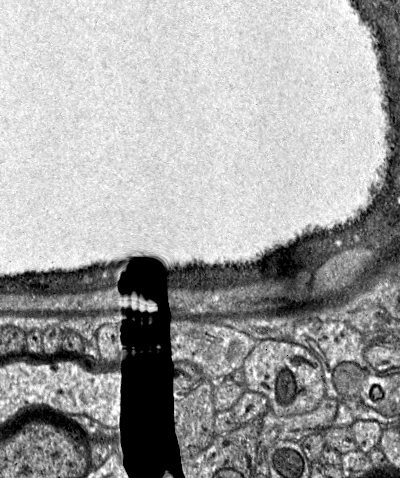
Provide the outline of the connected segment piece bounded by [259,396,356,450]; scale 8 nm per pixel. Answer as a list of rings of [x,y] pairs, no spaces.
[[[326,396],[309,412],[280,416],[268,410],[261,419],[259,446],[265,450],[278,441],[300,442],[308,435],[322,433],[330,427],[350,427],[356,421],[344,403]]]

